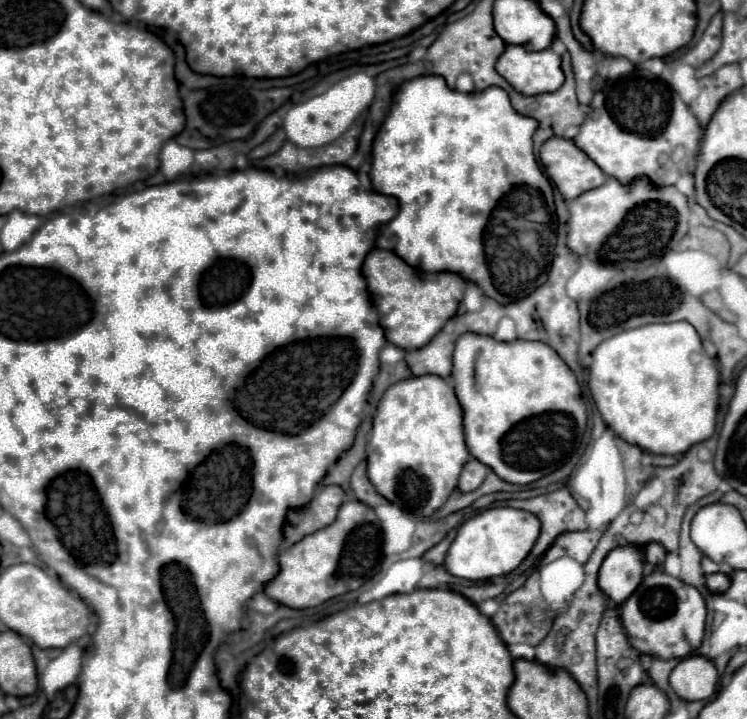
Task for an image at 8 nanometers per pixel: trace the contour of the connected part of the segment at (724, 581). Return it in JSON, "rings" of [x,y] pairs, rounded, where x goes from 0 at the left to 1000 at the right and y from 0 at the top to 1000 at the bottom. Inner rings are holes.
{"rings":[[[965,796],[949,798],[949,801],[946,801],[946,818],[949,818],[952,823],[968,826],[968,823],[976,818],[976,801],[973,801],[973,798],[965,798]]]}

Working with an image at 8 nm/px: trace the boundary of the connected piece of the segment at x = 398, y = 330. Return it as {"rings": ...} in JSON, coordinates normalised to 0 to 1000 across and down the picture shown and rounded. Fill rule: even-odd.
{"rings":[[[499,345],[491,353],[486,384],[491,389],[499,423],[507,434],[507,448],[515,459],[515,470],[539,487],[558,487],[574,478],[580,467],[596,453],[596,448],[612,434],[625,401],[625,392],[622,387],[617,387],[617,381],[569,381],[566,376],[553,376],[553,370],[531,359],[526,348],[513,345]]]}

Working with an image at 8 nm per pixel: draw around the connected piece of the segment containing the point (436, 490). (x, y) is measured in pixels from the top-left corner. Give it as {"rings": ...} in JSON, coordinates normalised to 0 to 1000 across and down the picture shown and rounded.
{"rings":[[[580,520],[553,523],[518,540],[499,581],[499,601],[494,618],[497,629],[491,634],[491,659],[494,668],[502,673],[505,684],[513,687],[521,698],[537,704],[542,712],[566,718],[580,715],[596,701],[596,695],[612,676],[620,645],[628,640],[628,626],[620,609],[617,565],[609,554],[606,540],[590,523]]]}

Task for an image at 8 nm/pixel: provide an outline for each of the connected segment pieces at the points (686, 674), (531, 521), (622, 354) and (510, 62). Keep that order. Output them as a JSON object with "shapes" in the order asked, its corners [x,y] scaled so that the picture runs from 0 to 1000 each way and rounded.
{"shapes":[[[[925,912],[912,918],[898,940],[896,951],[904,960],[904,965],[917,974],[946,974],[957,965],[957,951],[960,951],[960,932],[954,921],[944,912]]],[[[681,704],[647,709],[644,715],[622,723],[614,732],[593,787],[606,801],[633,807],[633,809],[676,801],[703,779],[703,773],[714,762],[714,754],[719,751],[722,737],[724,737],[724,726],[719,726],[719,720],[703,709],[689,709]]],[[[922,448],[869,451],[813,470],[799,487],[794,487],[788,540],[813,592],[829,609],[866,629],[906,634],[920,629],[928,618],[949,612],[957,601],[963,570],[963,515],[957,498],[946,495],[941,487],[941,476]]],[[[681,61],[665,83],[665,100],[703,134],[743,128],[756,114],[751,78],[738,67],[714,72]]]]}

